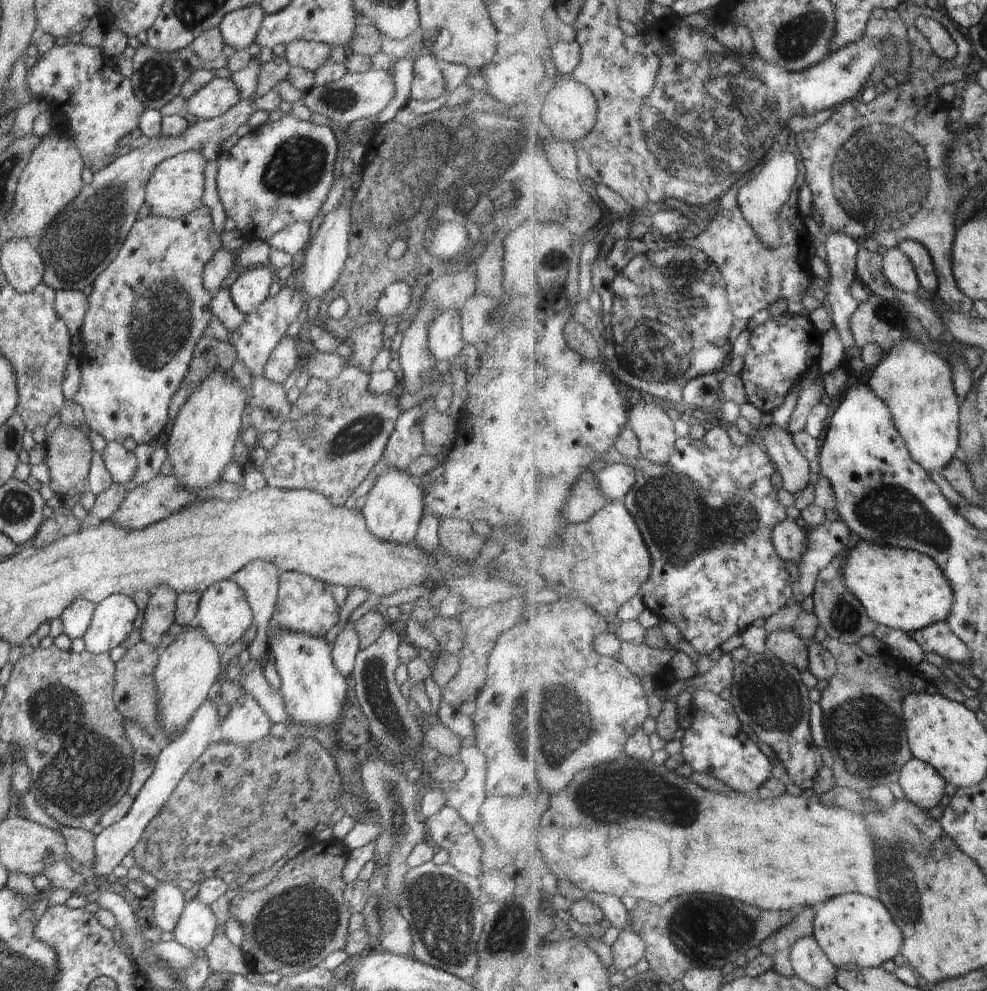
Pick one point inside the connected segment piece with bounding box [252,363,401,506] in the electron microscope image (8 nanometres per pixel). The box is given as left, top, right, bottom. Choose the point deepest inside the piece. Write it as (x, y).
(353, 426)

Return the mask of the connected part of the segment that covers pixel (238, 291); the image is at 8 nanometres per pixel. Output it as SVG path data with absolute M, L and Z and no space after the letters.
M270 265L248 268L241 272L229 288L232 302L246 315L256 312L270 296L270 286L276 280L274 269Z

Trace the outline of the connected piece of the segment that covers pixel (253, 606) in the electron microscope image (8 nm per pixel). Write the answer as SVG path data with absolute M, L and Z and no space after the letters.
M256 560L246 564L231 576L231 579L246 594L253 621L257 624L255 638L248 647L248 654L250 658L260 663L265 656L264 652L268 650L269 621L278 606L279 573L280 571L272 562Z

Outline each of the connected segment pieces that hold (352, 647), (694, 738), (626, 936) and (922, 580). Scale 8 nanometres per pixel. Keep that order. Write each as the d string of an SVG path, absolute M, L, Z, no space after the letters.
M348 619L342 625L336 639L331 644L331 655L334 666L338 668L338 672L348 680L356 660L356 654L359 651L359 638L355 630L355 624Z
M696 688L693 705L698 710L696 731L694 726L691 726L682 740L685 762L693 767L694 772L712 774L740 792L759 792L759 789L773 778L772 770L775 766L773 760L744 732L744 723L736 706L717 692L704 688Z
M634 930L620 932L618 940L612 946L613 971L624 971L636 966L642 958L647 958L648 944L646 940Z
M860 539L848 554L844 578L876 622L907 633L947 621L956 604L953 584L941 564L920 551Z

